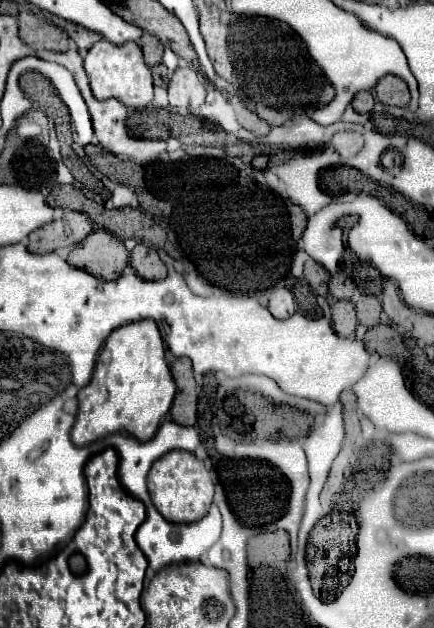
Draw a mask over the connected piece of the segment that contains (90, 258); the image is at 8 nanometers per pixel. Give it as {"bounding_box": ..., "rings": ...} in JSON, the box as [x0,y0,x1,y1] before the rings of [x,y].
{"bounding_box":[67,229,129,281],"rings":[[[97,229],[73,247],[67,263],[95,277],[111,281],[117,279],[129,265],[129,251],[121,239],[113,237],[105,229]]]}

